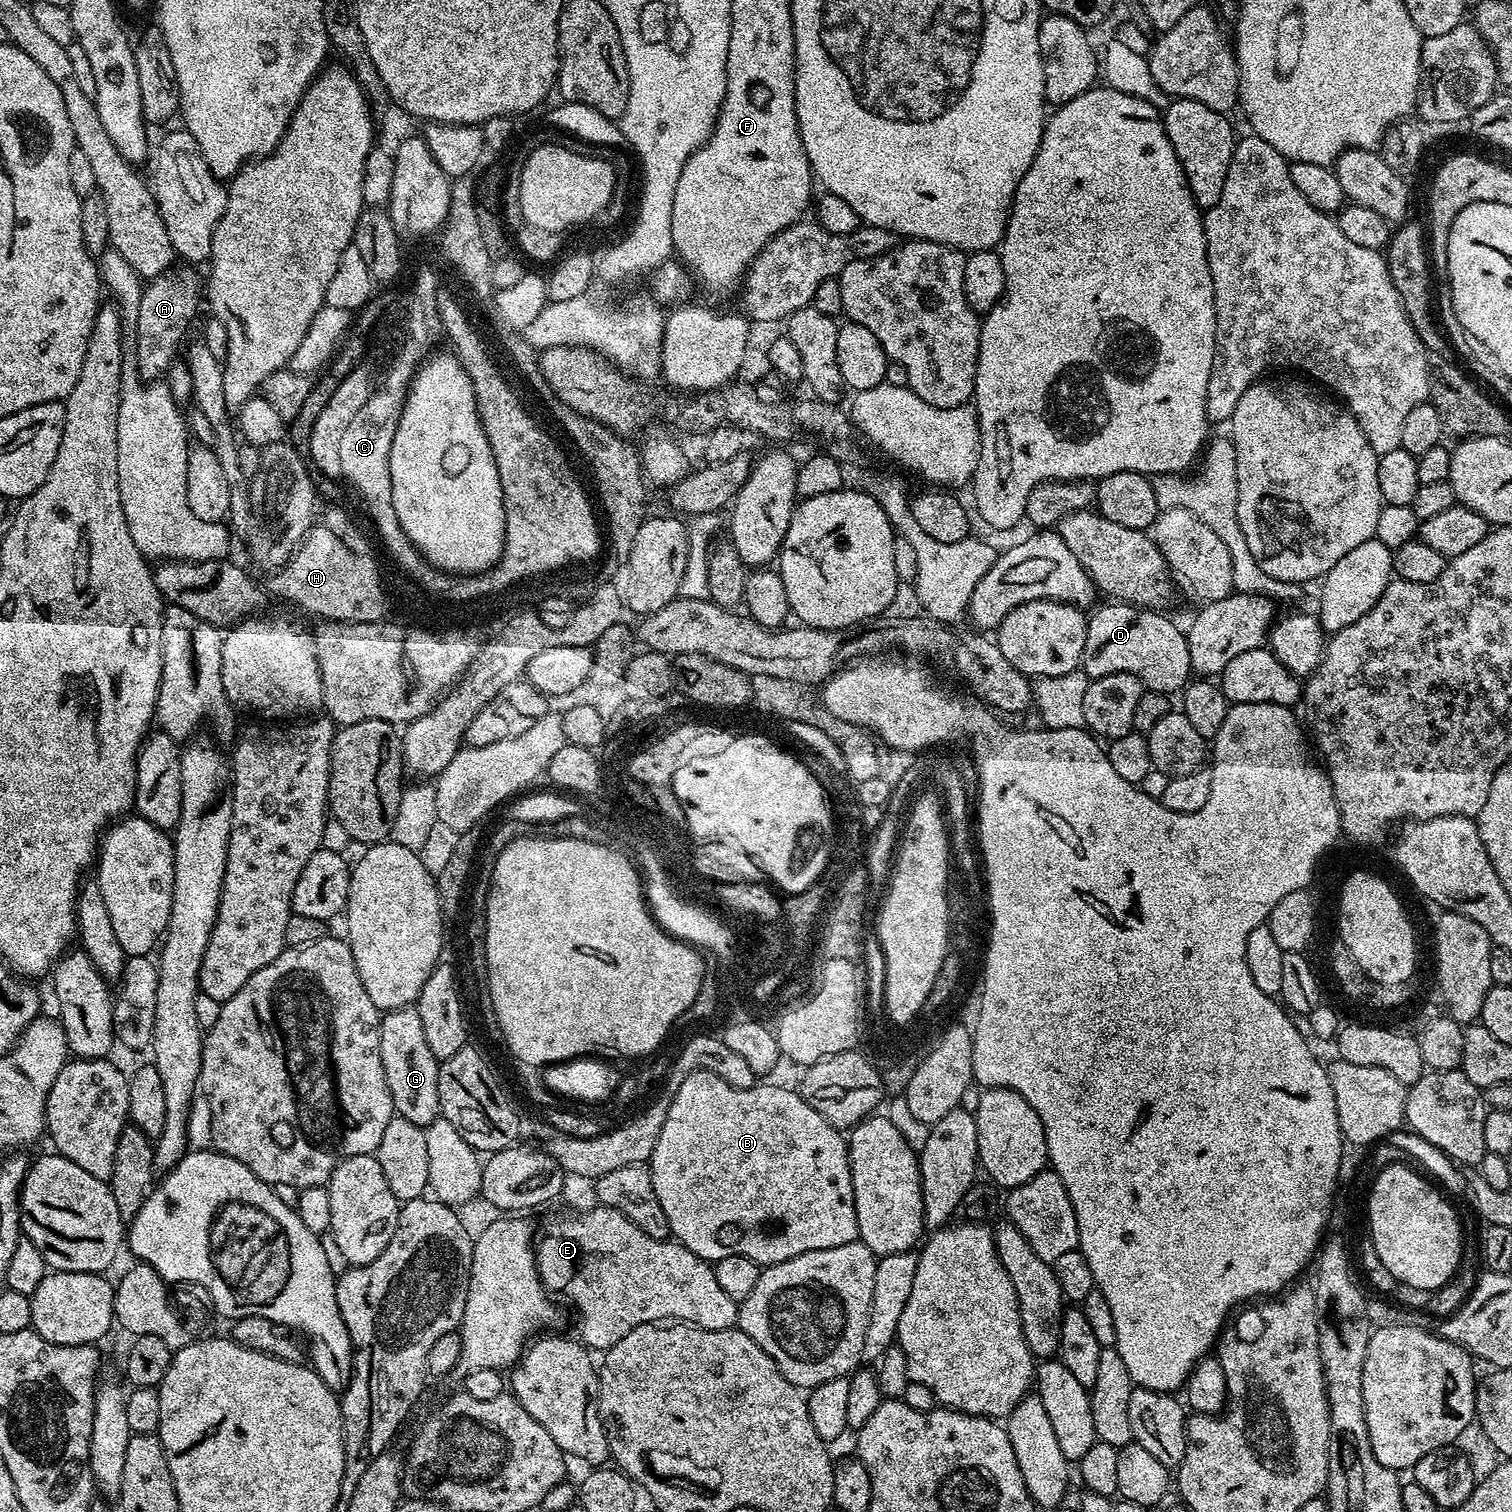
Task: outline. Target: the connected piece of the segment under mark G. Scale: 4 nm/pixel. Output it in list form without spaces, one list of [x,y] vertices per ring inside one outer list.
[[[415,1006],[393,1008],[381,1015],[378,1054],[382,1054],[386,1086],[390,1086],[395,1115],[408,1119],[423,1129],[440,1119],[438,1070],[441,1061],[434,1058],[434,1050],[430,1050],[430,1045],[426,1042],[422,1014],[418,1014]]]

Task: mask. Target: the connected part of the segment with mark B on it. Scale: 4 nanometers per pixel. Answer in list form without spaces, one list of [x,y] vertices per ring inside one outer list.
[[[692,1072],[678,1086],[678,1094],[670,1102],[670,1110],[666,1114],[666,1122],[662,1126],[662,1134],[658,1134],[658,1142],[654,1146],[654,1154],[650,1161],[650,1171],[654,1182],[654,1194],[658,1194],[658,1202],[662,1202],[662,1210],[666,1210],[669,1233],[698,1258],[715,1262],[722,1258],[741,1256],[750,1258],[761,1266],[786,1262],[798,1254],[806,1254],[810,1250],[826,1250],[834,1246],[846,1246],[859,1237],[856,1207],[854,1206],[854,1186],[852,1171],[848,1161],[848,1141],[841,1129],[835,1128],[814,1106],[807,1104],[800,1097],[799,1091],[779,1088],[776,1084],[757,1083],[755,1088],[738,1090],[730,1086],[721,1076],[713,1072]]]

